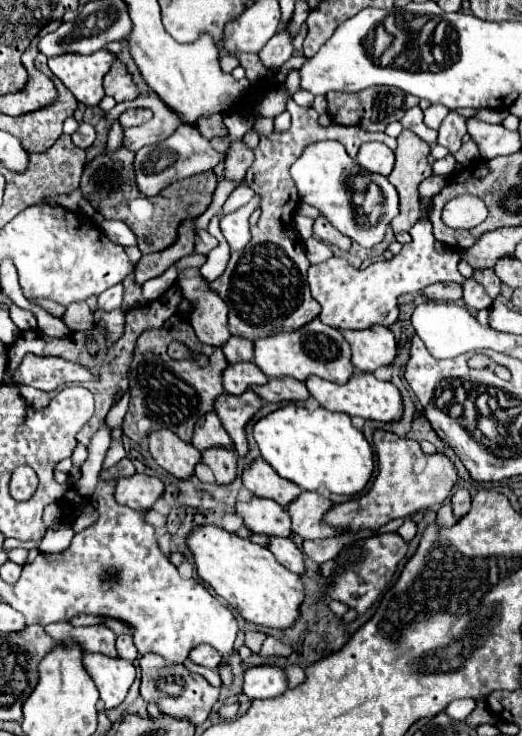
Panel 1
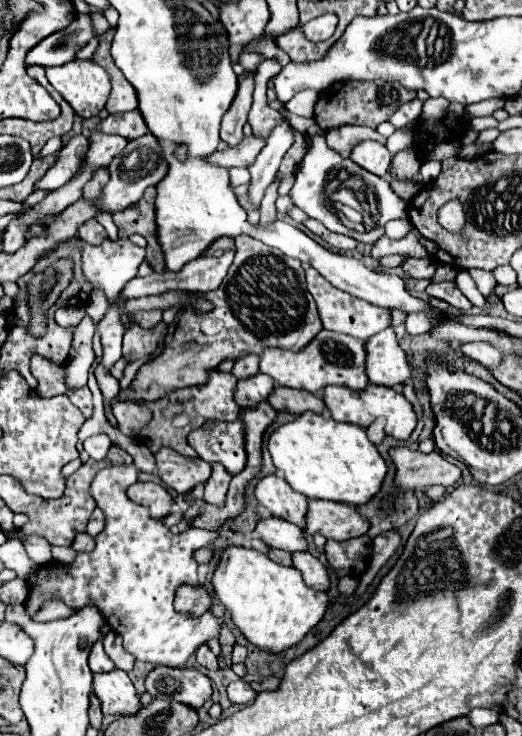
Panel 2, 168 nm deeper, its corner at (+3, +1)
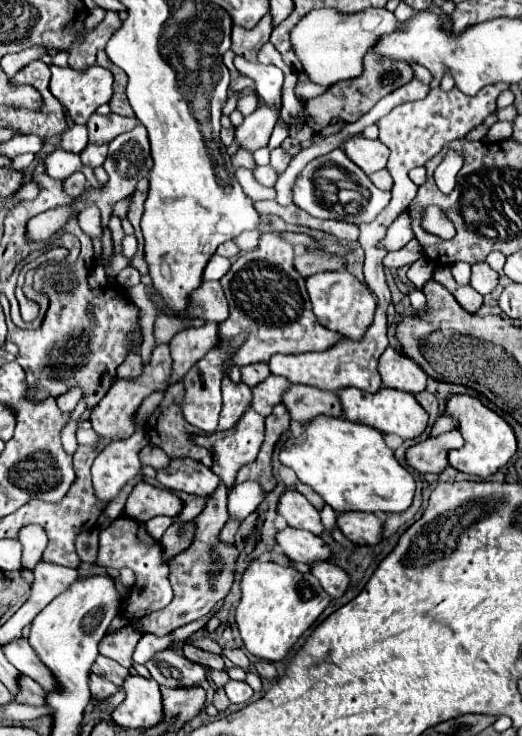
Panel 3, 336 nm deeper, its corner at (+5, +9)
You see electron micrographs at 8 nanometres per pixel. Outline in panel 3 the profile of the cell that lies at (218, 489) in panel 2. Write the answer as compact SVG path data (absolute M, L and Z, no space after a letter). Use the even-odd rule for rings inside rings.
M219 484L215 488L215 492L207 496L207 504L205 504L203 512L195 518L195 522L197 522L195 542L185 552L177 554L171 560L169 580L171 580L171 586L173 586L173 592L175 592L173 602L167 608L163 608L159 612L153 612L151 616L139 620L137 624L131 624L135 630L153 632L157 636L165 636L165 634L169 634L171 630L175 630L175 628L179 628L183 624L189 624L193 620L203 618L221 598L227 596L227 592L229 592L229 588L233 584L233 570L235 570L233 564L235 564L235 556L237 556L235 546L223 546L217 540L219 530L229 520L227 494L229 494L227 486Z

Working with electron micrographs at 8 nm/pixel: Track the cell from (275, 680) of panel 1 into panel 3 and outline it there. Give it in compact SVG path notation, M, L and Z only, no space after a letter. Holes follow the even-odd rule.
M229 680L225 684L225 692L227 692L227 698L233 702L233 704L243 704L243 702L249 702L251 696L253 696L253 690L247 682L237 682L237 680Z

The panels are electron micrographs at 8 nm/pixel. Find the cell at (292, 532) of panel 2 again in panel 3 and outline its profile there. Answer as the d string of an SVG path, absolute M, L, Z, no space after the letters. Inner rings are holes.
M287 526L275 534L275 540L283 554L295 562L313 564L315 560L327 560L331 556L331 548L309 530Z

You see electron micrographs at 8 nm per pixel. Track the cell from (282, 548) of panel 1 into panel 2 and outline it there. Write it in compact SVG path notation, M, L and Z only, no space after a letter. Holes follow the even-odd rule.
M295 552L293 566L303 574L303 580L309 588L321 590L321 592L329 590L329 586L331 586L329 572L315 556L311 556L309 552Z

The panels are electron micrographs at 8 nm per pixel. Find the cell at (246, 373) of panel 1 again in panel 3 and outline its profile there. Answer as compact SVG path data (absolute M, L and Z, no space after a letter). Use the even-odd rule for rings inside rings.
M267 376L263 382L259 382L257 386L251 388L251 408L255 412L259 412L261 416L267 416L267 412L271 412L271 408L275 404L281 402L281 394L289 388L287 378L281 376Z

